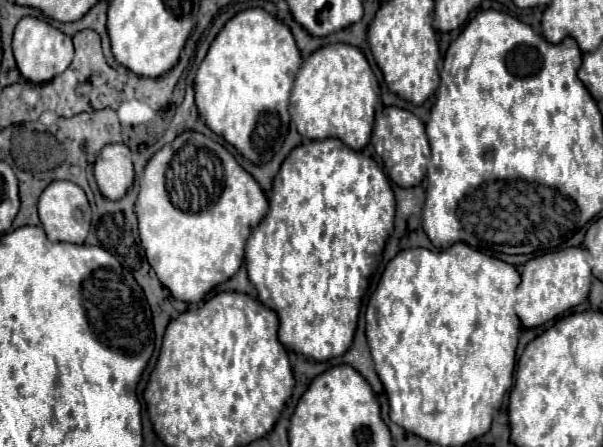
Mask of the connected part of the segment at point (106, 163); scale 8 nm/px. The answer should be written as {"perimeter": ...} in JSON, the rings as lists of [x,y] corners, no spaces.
{"perimeter":[[[124,143],[106,145],[94,163],[94,177],[104,199],[122,199],[134,183],[130,149]]]}

